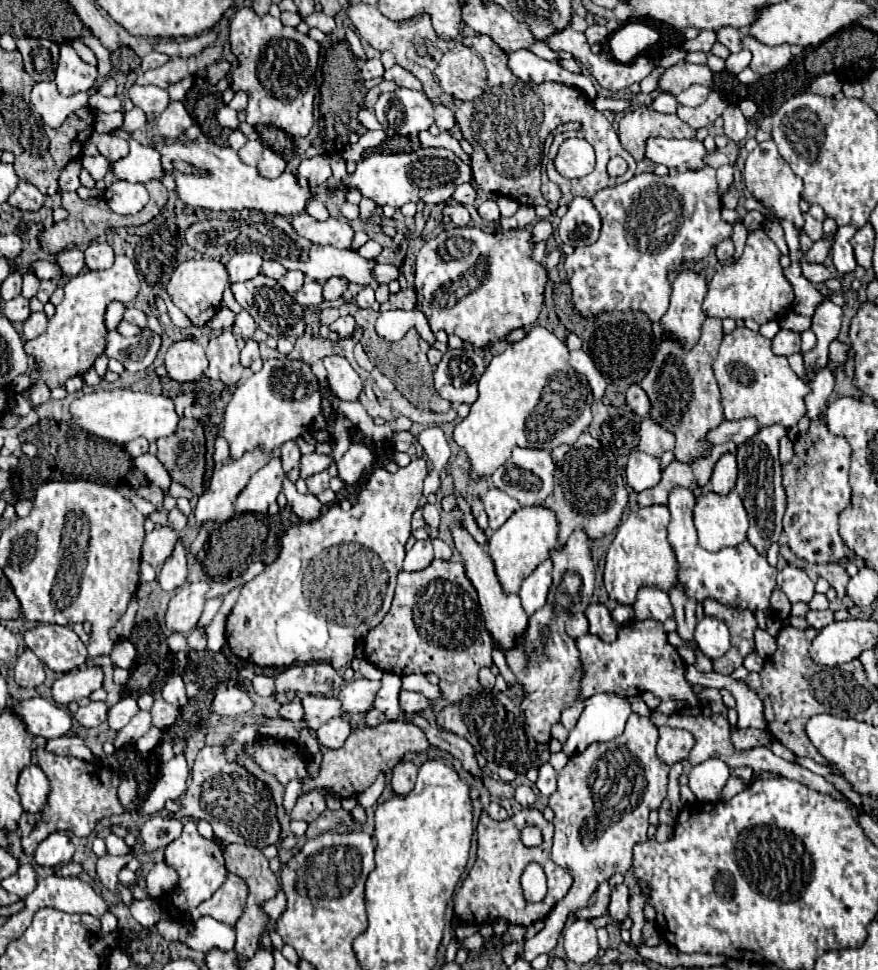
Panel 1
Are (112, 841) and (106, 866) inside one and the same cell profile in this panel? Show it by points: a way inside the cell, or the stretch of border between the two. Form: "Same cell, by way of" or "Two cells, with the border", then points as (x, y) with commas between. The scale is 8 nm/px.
Two cells, with the border (108, 852), (110, 854), (115, 854), (116, 856), (123, 856), (124, 854), (127, 854), (129, 850)

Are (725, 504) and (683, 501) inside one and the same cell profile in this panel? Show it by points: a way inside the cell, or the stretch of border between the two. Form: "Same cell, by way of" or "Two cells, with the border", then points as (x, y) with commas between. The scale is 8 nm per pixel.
Two cells, with the border (696, 498), (693, 519), (695, 529), (697, 530), (698, 542), (703, 549), (710, 552), (720, 552), (725, 547), (734, 547), (747, 540)

